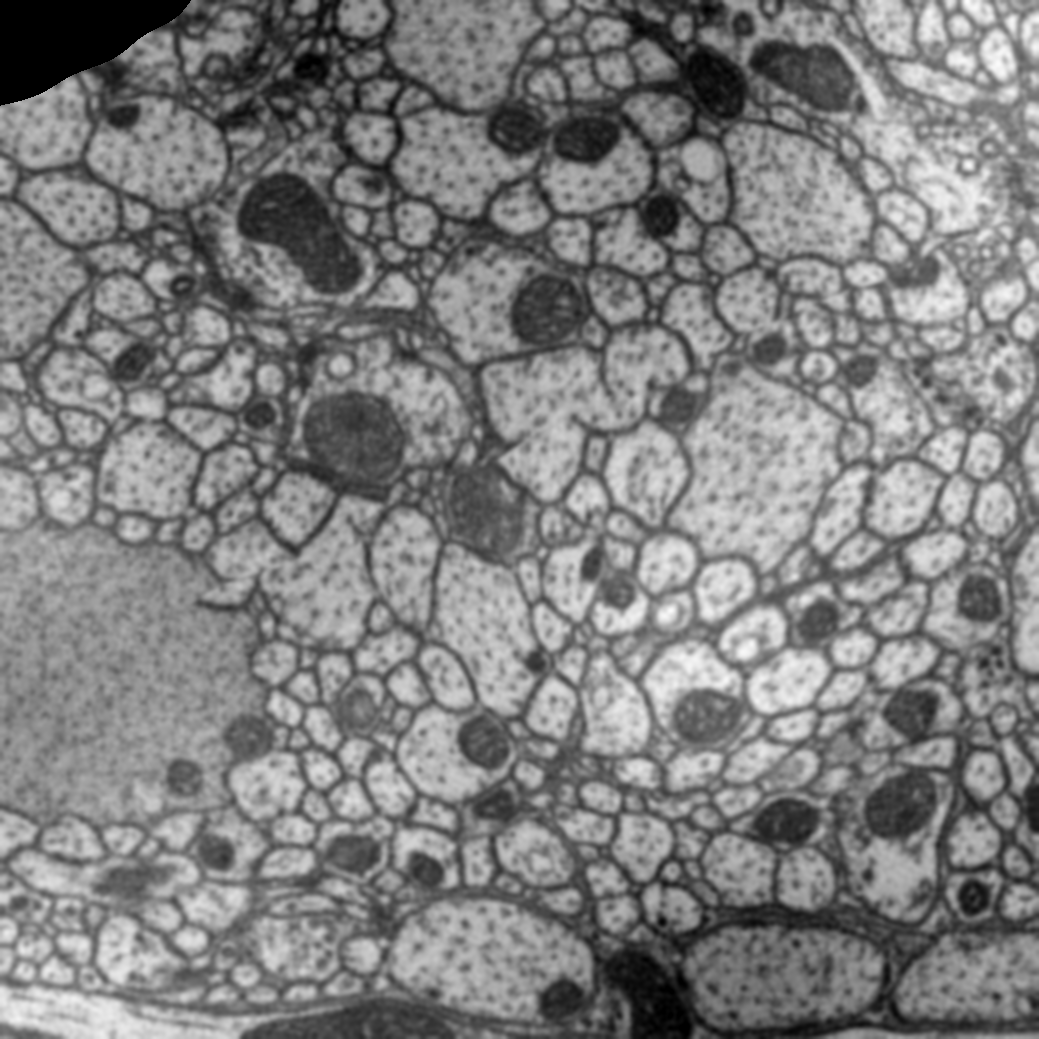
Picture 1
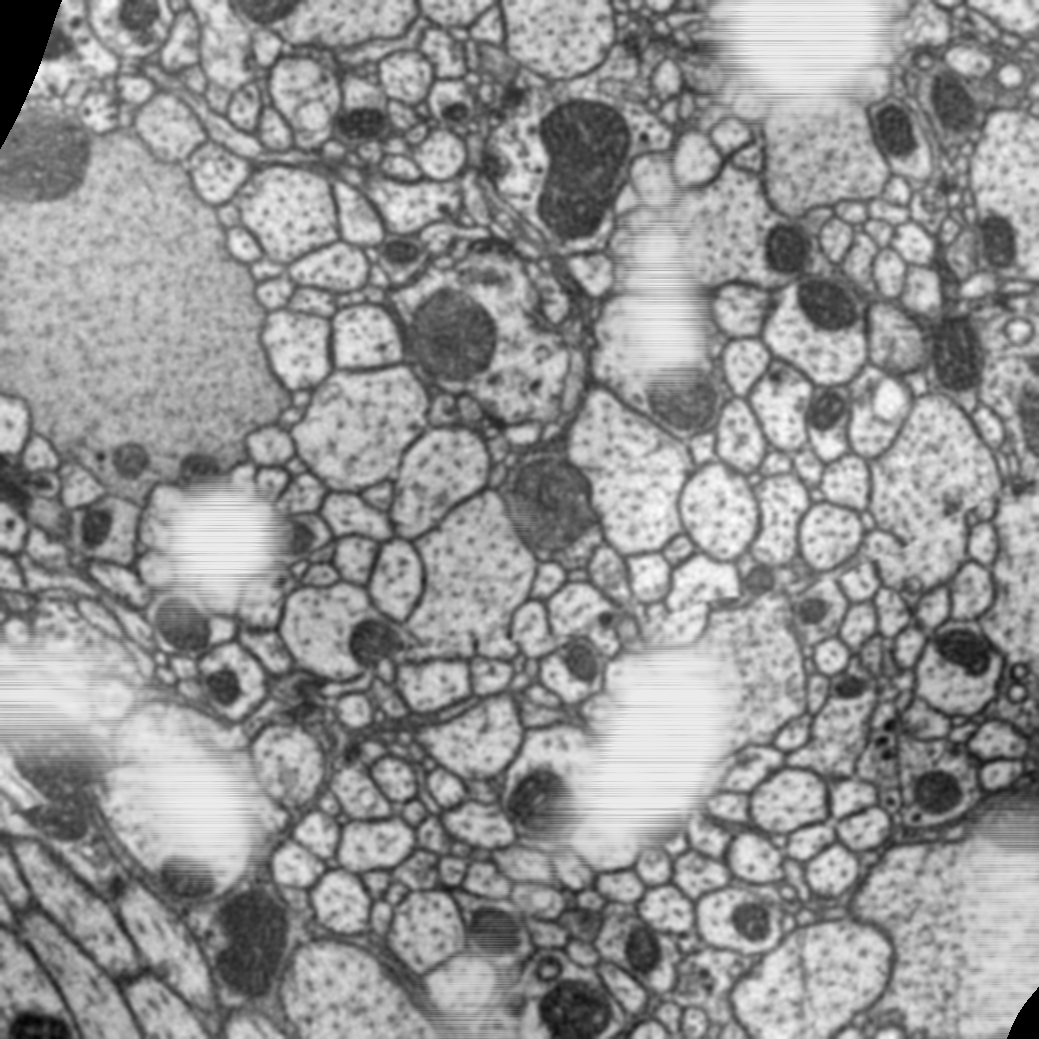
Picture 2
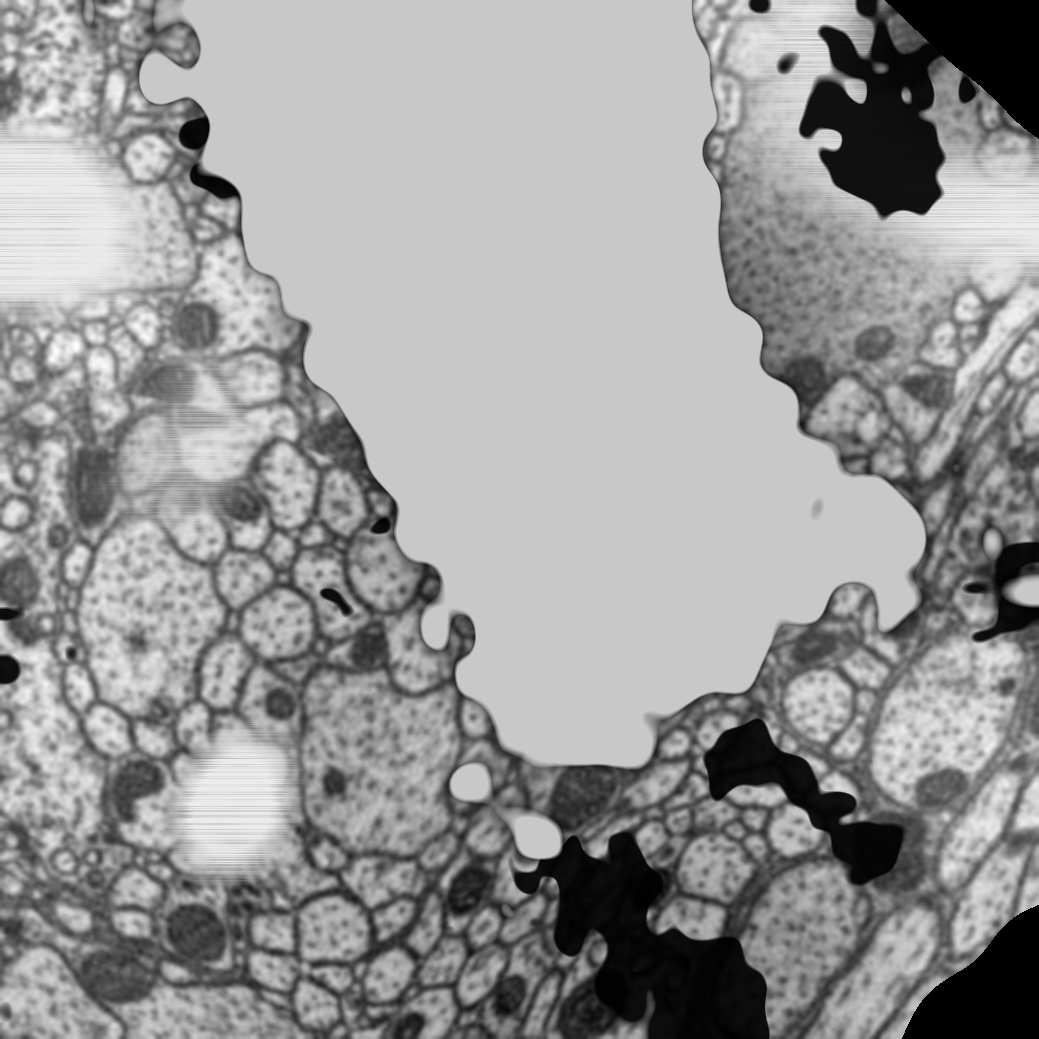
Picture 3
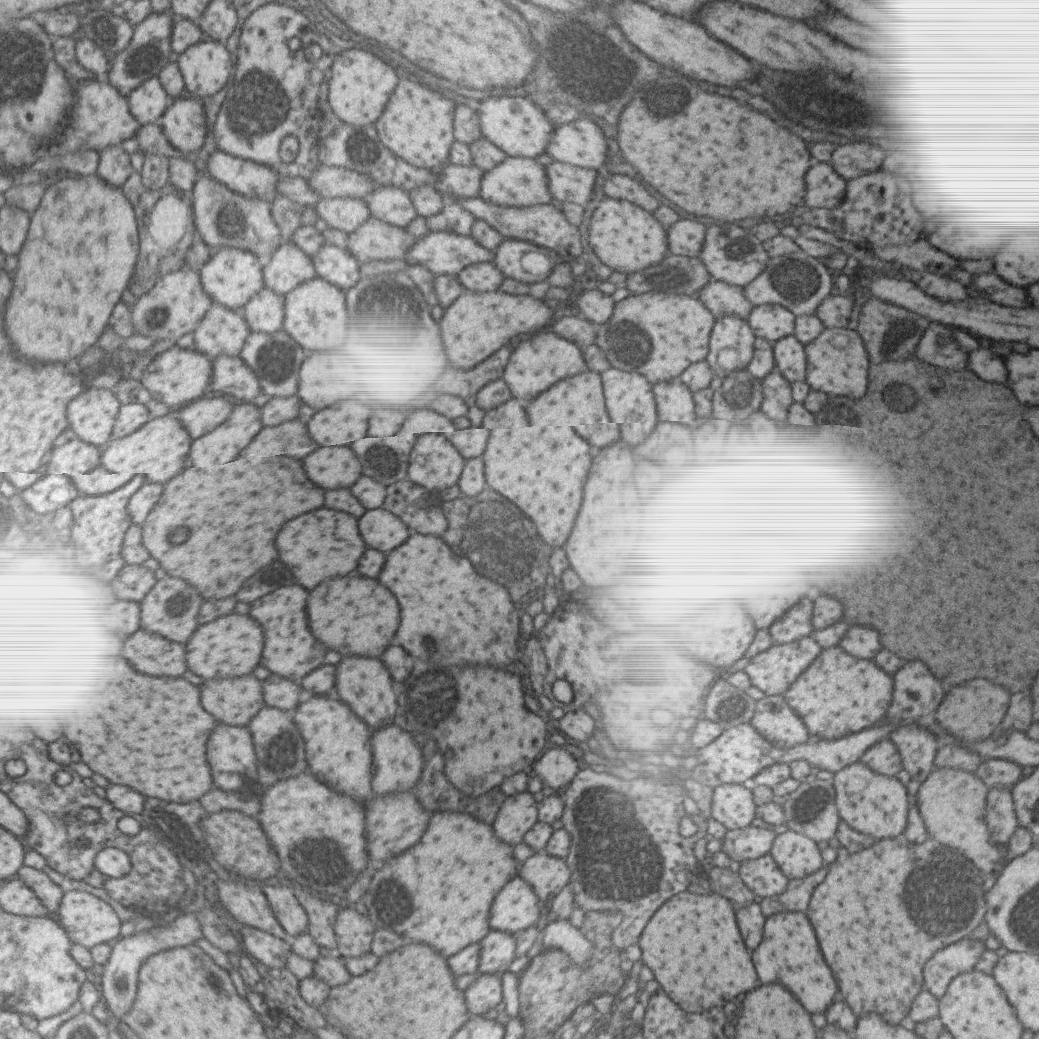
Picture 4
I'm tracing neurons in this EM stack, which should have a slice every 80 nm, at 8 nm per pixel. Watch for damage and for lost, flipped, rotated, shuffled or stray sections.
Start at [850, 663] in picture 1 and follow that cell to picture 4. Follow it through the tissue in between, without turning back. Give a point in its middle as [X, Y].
[266, 312]

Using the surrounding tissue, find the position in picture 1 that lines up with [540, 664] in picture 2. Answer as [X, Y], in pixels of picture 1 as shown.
[594, 622]

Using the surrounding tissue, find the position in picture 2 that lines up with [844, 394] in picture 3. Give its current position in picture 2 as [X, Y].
[171, 497]

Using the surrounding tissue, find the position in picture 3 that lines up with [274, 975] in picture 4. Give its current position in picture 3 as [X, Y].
[45, 331]

